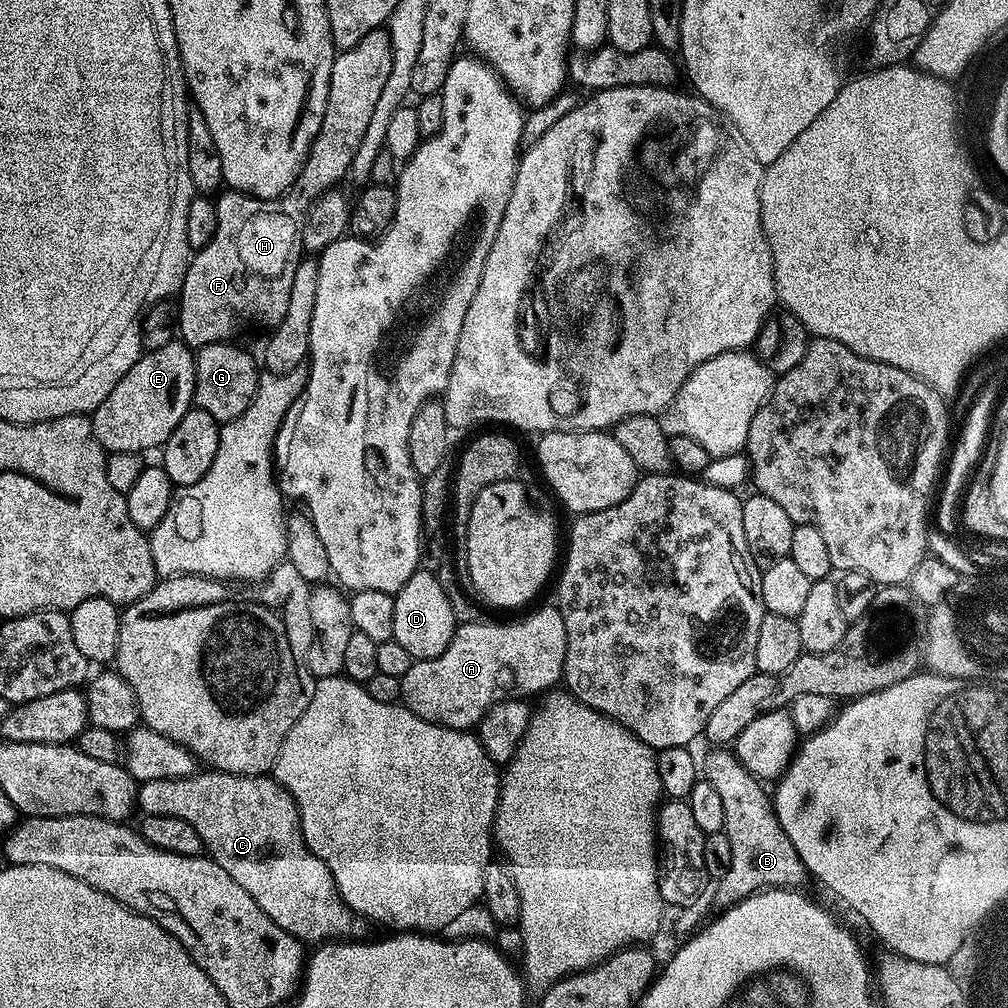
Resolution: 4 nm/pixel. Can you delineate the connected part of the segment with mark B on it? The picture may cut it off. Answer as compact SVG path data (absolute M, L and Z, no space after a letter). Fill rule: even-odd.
M724 746L711 750L713 752L706 753L704 760L702 756L702 776L710 781L722 798L723 831L726 838L730 838L732 851L730 870L719 881L717 902L720 906L731 906L737 900L766 888L799 889L804 876L806 880L806 869L780 825L780 817L769 793L768 796L764 793L765 785L741 766L735 751Z

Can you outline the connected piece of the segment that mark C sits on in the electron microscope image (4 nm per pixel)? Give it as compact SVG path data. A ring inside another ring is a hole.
M196 770L186 777L162 777L139 785L136 803L144 816L177 816L182 822L190 822L198 830L203 851L211 860L271 918L282 930L298 941L319 946L325 942L340 942L356 928L358 917L340 899L332 875L314 853L304 845L300 833L300 812L292 795L280 785L280 781L268 774L236 776L232 772Z

